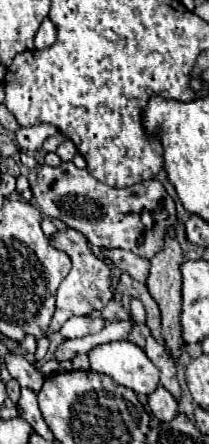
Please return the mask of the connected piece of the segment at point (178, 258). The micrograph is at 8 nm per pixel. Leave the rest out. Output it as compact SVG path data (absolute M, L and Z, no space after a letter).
M169 232L169 236L165 238L165 248L163 252L159 252L153 260L151 260L151 270L149 270L149 278L147 278L147 288L149 294L155 298L155 302L161 308L161 334L165 338L165 348L171 354L173 360L177 360L183 350L183 334L181 334L181 324L179 324L179 316L181 316L181 264L183 264L183 252L175 240L175 234Z

